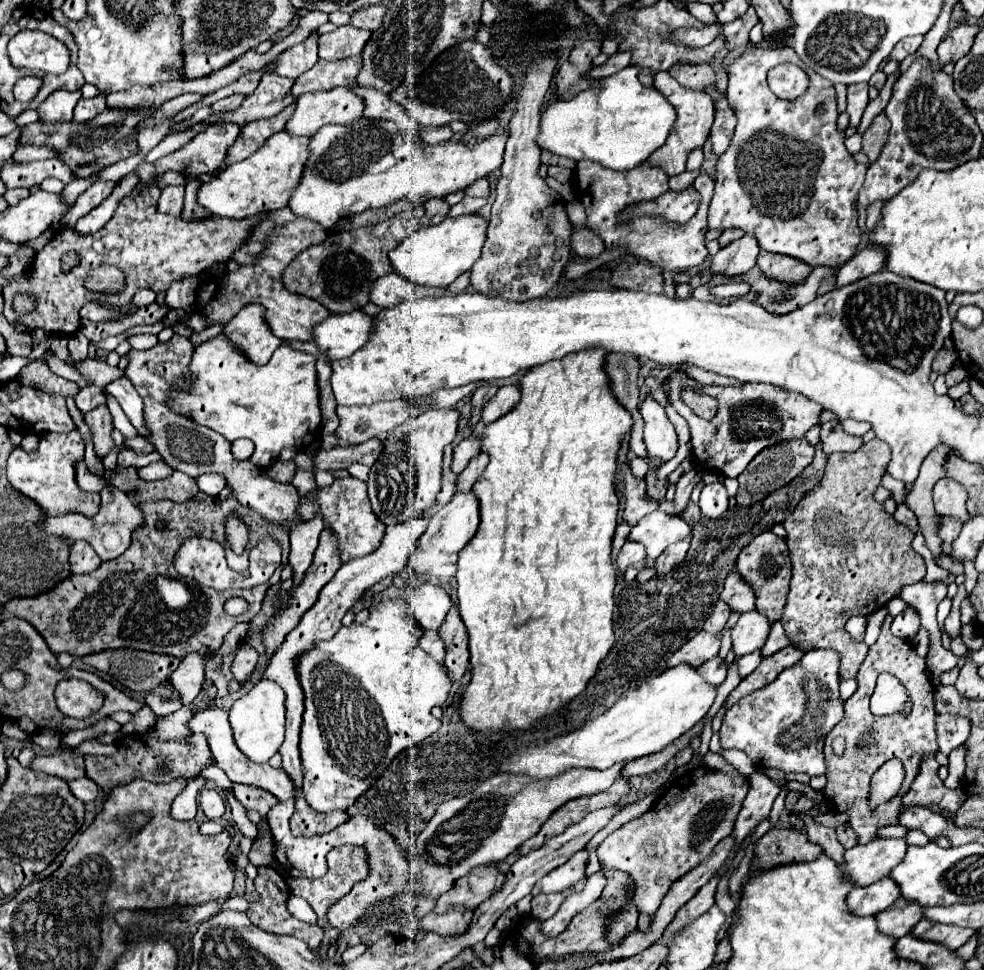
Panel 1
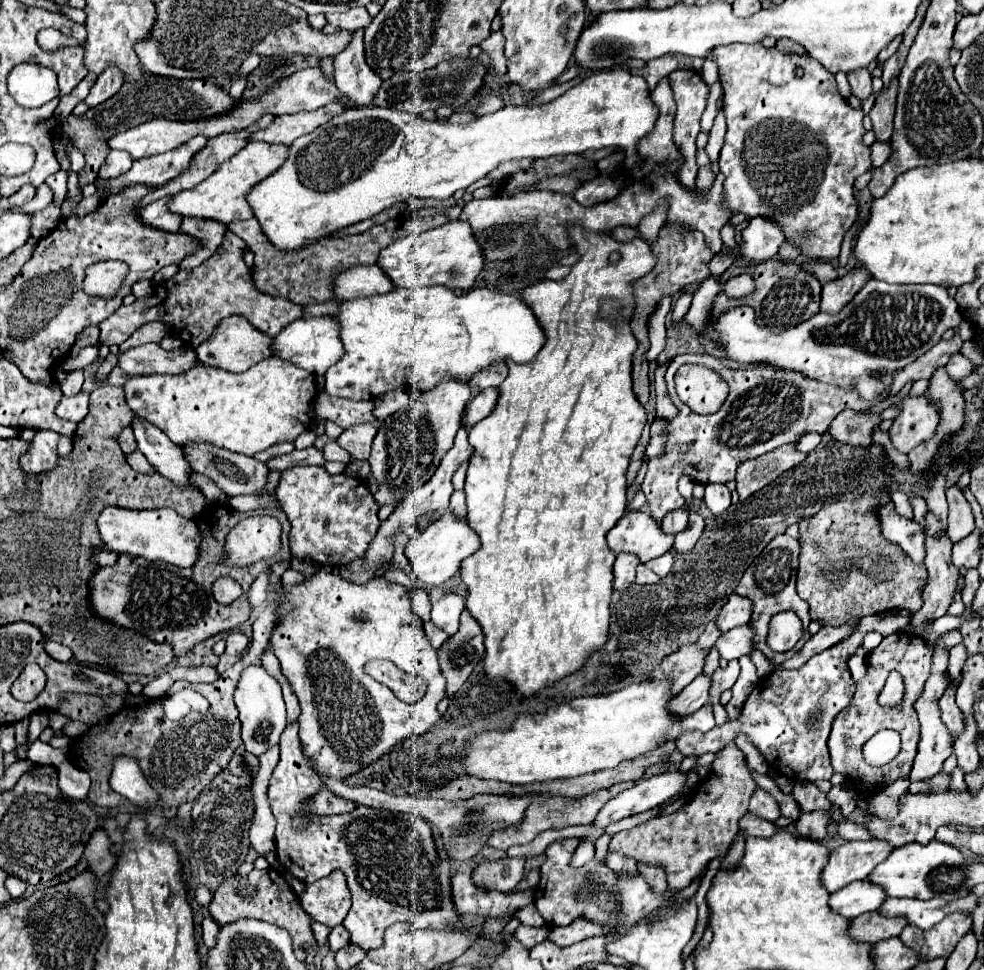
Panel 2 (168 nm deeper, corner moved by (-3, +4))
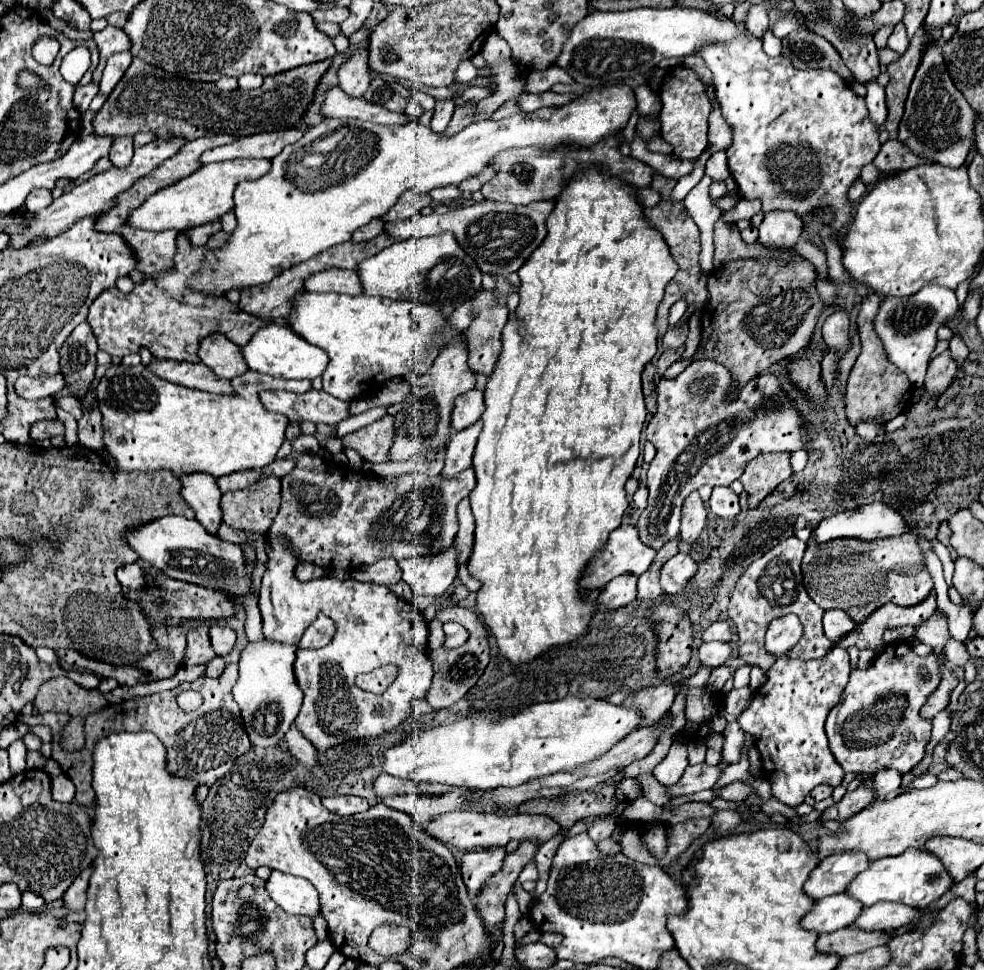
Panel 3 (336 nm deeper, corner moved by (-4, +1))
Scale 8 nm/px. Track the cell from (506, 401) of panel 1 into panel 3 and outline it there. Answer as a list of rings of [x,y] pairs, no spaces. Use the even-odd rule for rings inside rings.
[[[473,389],[465,395],[461,395],[461,399],[457,399],[453,411],[451,411],[451,427],[455,431],[461,431],[469,425],[473,425],[485,411],[485,403],[483,403],[483,391]]]

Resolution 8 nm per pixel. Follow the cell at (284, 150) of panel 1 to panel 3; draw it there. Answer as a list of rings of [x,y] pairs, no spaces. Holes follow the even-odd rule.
[[[233,159],[201,165],[201,169],[193,171],[193,175],[187,175],[177,183],[173,183],[171,187],[165,187],[163,191],[149,195],[147,201],[129,215],[127,225],[145,231],[167,231],[167,229],[187,231],[213,219],[221,219],[227,211],[233,209],[233,191],[237,183],[247,179],[259,179],[269,169],[271,161],[267,159]]]

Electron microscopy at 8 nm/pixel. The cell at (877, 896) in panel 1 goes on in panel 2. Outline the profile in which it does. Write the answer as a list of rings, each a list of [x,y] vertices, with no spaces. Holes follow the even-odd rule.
[[[866,880],[852,882],[840,892],[830,896],[830,908],[846,918],[856,918],[864,912],[878,910],[884,904],[886,892],[884,888],[876,888],[876,884],[868,884]]]

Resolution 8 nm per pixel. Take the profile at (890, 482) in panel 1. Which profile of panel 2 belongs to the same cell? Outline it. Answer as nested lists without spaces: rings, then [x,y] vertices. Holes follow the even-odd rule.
[[[908,494],[908,498],[910,498],[910,504],[912,504],[912,510],[914,510],[914,518],[918,520],[918,522],[922,522],[924,520],[924,514],[926,514],[926,502],[922,500],[922,498],[918,498],[918,496],[912,496],[912,494]]]

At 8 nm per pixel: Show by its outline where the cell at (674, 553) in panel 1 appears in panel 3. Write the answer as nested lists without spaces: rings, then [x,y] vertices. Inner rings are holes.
[[[693,491],[685,501],[683,501],[683,509],[681,509],[681,539],[683,541],[689,541],[693,543],[703,527],[705,527],[705,521],[707,521],[707,511],[705,511],[705,505],[699,497],[697,491]]]

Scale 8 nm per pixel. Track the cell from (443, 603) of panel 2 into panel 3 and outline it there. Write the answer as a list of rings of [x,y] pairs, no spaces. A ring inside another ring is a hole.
[[[445,623],[443,631],[445,631],[445,639],[443,639],[443,647],[445,649],[461,647],[467,641],[467,631],[459,623]]]

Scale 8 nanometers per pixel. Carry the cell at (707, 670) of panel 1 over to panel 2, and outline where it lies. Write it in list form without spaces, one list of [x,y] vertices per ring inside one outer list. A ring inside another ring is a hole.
[[[706,674],[696,676],[696,680],[692,680],[672,702],[670,702],[670,710],[674,714],[686,716],[696,712],[698,708],[702,708],[702,704],[708,700],[708,692],[712,686],[712,678]]]

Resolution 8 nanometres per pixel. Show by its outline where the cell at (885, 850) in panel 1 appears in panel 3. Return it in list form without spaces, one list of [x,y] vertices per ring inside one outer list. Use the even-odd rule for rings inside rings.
[[[859,851],[831,855],[811,871],[803,891],[813,901],[819,901],[833,893],[843,893],[853,877],[857,877],[857,873],[861,873],[867,865],[869,859]]]

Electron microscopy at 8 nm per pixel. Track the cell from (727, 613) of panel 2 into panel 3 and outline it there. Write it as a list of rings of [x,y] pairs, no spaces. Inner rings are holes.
[[[717,621],[711,627],[707,627],[703,633],[703,641],[725,641],[727,643],[731,641],[731,637],[733,637],[733,631],[727,621]]]

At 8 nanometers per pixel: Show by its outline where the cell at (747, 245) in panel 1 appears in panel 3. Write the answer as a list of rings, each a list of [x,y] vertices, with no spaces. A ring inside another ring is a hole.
[[[769,211],[759,225],[759,241],[775,243],[783,247],[793,247],[803,231],[801,217],[793,215],[793,211]]]

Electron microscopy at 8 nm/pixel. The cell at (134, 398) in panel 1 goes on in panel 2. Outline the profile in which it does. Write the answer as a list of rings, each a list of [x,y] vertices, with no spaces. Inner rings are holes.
[[[132,420],[132,430],[138,442],[138,450],[148,458],[148,462],[162,476],[170,478],[178,486],[188,484],[188,476],[192,474],[188,462],[182,456],[182,450],[160,432],[154,424],[144,424],[144,420]]]

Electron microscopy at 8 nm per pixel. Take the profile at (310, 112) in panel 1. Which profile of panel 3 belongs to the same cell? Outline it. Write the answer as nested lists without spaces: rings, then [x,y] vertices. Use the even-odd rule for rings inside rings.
[[[303,125],[297,129],[241,137],[229,145],[205,151],[201,155],[201,165],[213,163],[213,161],[229,161],[229,159],[273,159],[275,155],[279,155],[283,151],[285,145],[295,143],[305,131],[307,131],[307,127]]]

